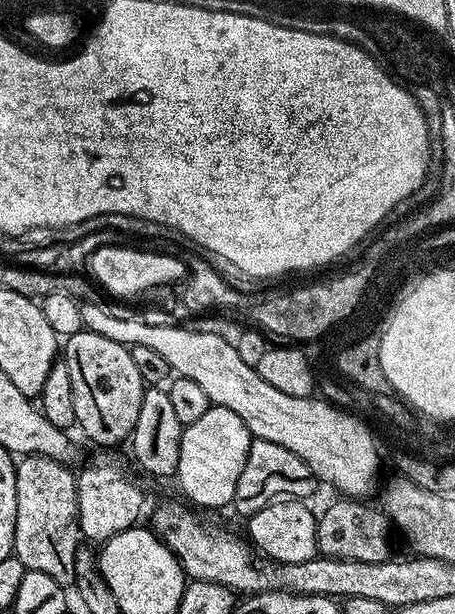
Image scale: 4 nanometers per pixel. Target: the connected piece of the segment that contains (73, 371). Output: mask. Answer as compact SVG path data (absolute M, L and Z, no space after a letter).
M84 328L66 339L65 354L66 350L78 429L83 429L84 436L92 438L99 446L126 443L135 430L145 389L141 372L133 365L130 349L117 344L117 340L105 340L105 336L97 336L97 332Z

